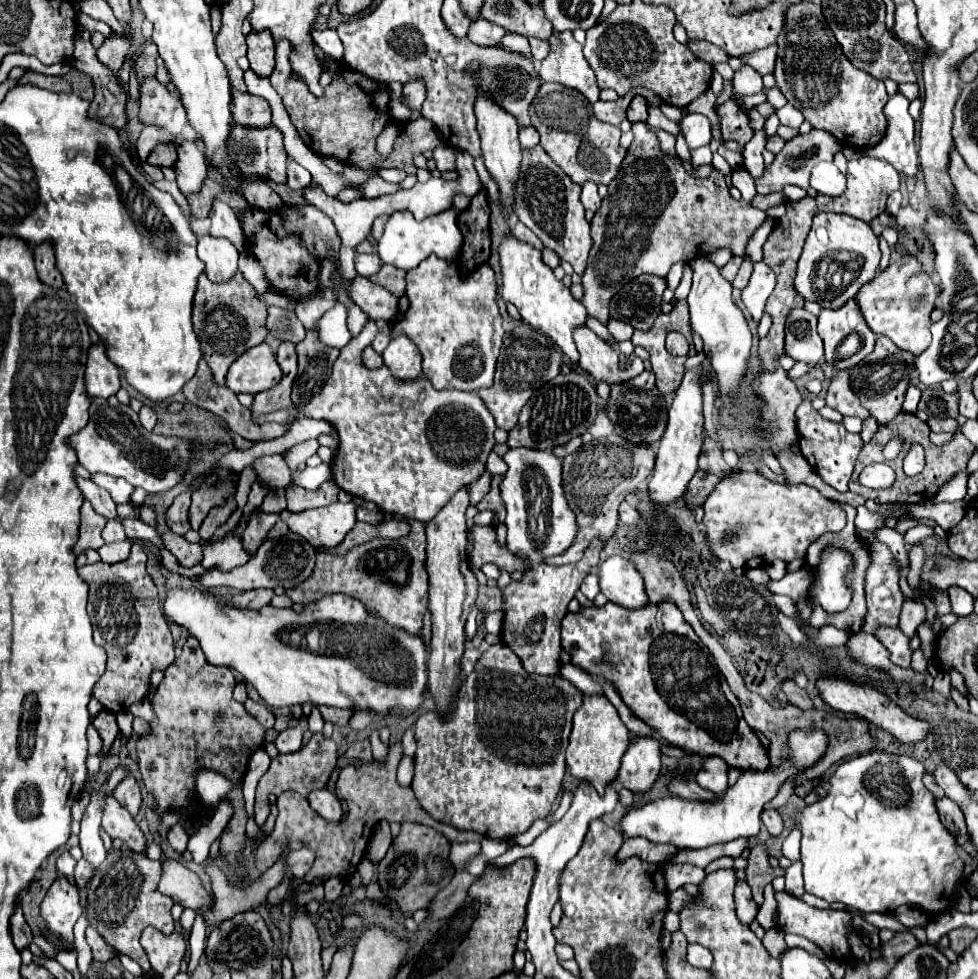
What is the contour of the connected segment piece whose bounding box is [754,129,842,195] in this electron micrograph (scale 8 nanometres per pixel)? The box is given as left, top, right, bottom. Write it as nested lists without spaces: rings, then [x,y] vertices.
[[[812,129],[808,135],[792,137],[790,141],[786,141],[784,149],[776,155],[776,159],[770,165],[766,165],[764,175],[760,179],[754,179],[756,191],[760,195],[768,195],[768,193],[774,193],[774,191],[782,191],[784,185],[798,185],[802,189],[808,189],[808,179],[810,179],[812,167],[820,161],[832,161],[834,153],[838,153],[840,147],[842,145],[832,135],[828,135],[828,131]]]

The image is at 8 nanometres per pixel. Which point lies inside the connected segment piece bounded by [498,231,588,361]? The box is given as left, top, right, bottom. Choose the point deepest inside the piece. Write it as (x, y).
(544, 302)

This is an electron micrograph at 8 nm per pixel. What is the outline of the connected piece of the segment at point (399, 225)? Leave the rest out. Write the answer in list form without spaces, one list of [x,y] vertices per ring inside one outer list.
[[[448,209],[436,215],[426,217],[424,221],[416,221],[412,217],[412,213],[402,211],[402,213],[394,213],[384,227],[384,233],[380,237],[380,241],[376,243],[376,251],[382,259],[382,263],[390,263],[396,265],[400,269],[412,269],[418,267],[420,261],[424,261],[430,253],[440,255],[442,259],[454,259],[460,253],[460,245],[462,245],[462,233],[456,225],[456,211]]]

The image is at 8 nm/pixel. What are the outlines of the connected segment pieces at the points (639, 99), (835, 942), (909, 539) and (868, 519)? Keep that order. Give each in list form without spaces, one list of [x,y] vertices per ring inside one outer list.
[[[634,95],[634,99],[630,101],[630,107],[628,107],[628,121],[630,123],[646,121],[648,119],[648,107],[650,107],[650,103],[642,95]]]
[[[780,891],[774,895],[778,903],[778,927],[784,933],[794,933],[802,935],[810,941],[814,941],[818,947],[824,949],[824,953],[832,959],[850,959],[850,947],[846,943],[846,925],[850,925],[850,915],[846,911],[836,911],[836,909],[816,909],[800,901],[798,897]]]
[[[916,525],[904,533],[905,544],[915,544],[923,539],[926,539],[934,534],[934,529],[928,525]]]
[[[858,507],[856,511],[858,511],[858,515],[856,515],[856,527],[858,529],[872,531],[872,529],[884,526],[885,518],[876,515],[876,513],[870,513],[866,507]]]

